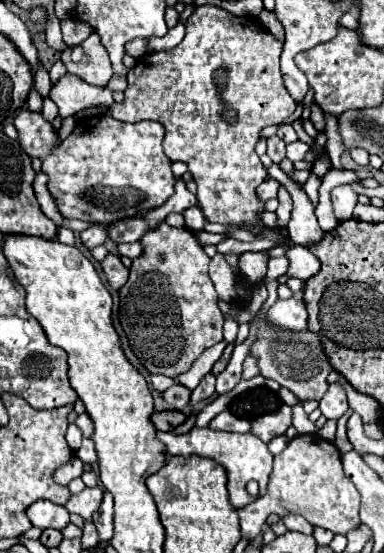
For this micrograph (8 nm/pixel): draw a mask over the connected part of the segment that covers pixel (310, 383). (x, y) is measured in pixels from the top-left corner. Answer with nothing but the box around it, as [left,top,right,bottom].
[251,315,333,401]

